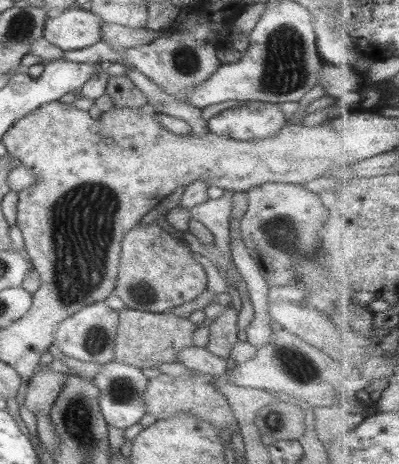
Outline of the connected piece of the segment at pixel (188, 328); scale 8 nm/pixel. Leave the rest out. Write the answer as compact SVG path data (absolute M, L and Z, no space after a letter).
M123 307L117 311L118 324L115 335L113 358L121 364L131 364L139 368L158 367L177 361L177 351L193 344L192 333L195 330L188 318L179 318L171 313L149 313Z

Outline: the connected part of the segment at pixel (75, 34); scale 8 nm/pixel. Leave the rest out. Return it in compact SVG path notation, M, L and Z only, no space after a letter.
M87 8L65 9L45 19L43 37L62 51L79 50L99 41L101 22Z

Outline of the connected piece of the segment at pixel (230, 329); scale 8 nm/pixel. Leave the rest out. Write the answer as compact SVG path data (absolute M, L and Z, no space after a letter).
M227 304L223 312L208 326L208 341L203 348L219 358L229 357L232 346L238 341L237 316L238 312L232 308L232 304Z

